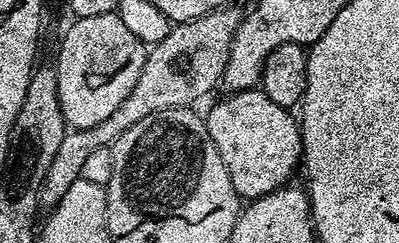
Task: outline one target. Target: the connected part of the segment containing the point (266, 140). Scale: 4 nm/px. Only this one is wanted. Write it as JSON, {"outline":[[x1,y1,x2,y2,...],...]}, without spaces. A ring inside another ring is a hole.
{"outline":[[260,87,249,88,246,92,235,92,226,95,226,100,221,100,209,116,204,117,207,130,211,134,211,142,215,142,215,150,219,150,219,158,223,158,223,166,227,166,227,174,231,174,231,182,235,190,246,201,252,202,259,196,266,196,275,190,286,187,293,176,293,171,298,171,302,163,301,130,294,113,290,109,271,102,267,94]]}

